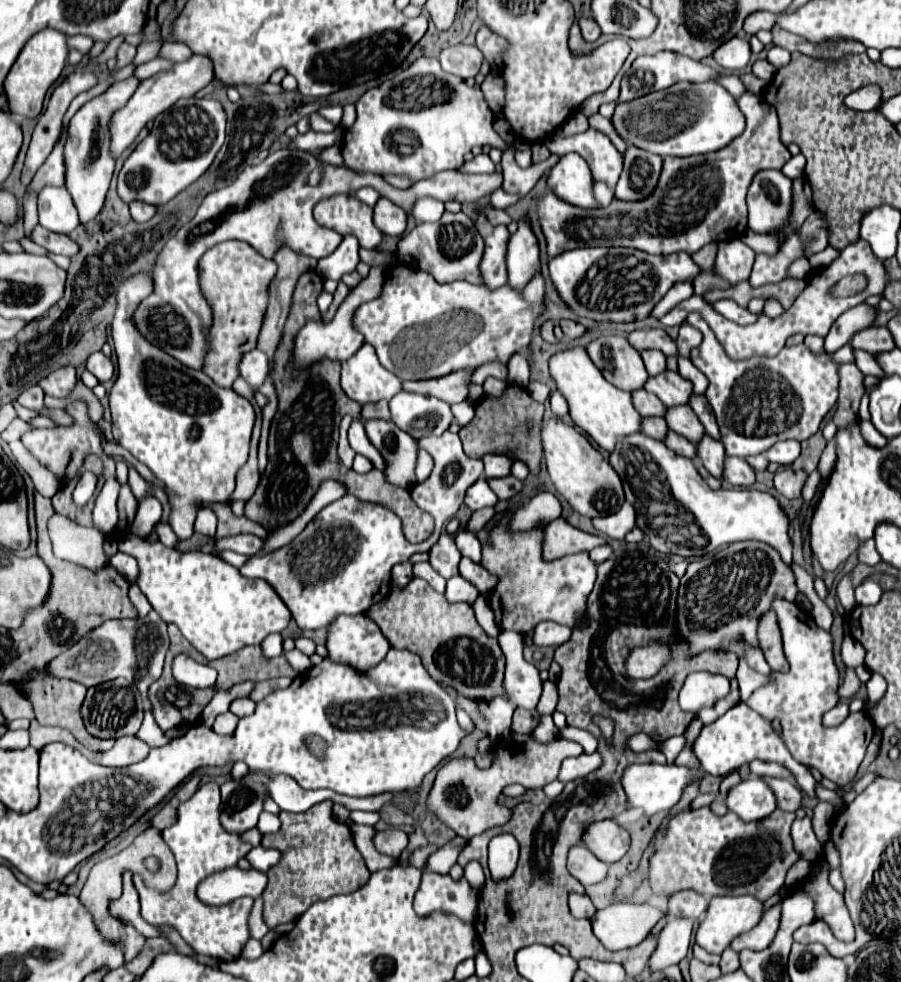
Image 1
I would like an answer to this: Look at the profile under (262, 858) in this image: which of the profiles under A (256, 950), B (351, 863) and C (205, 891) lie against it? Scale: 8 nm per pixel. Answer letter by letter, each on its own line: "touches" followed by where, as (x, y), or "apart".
A: apart
B: touches (278, 851)
C: touches (258, 870)

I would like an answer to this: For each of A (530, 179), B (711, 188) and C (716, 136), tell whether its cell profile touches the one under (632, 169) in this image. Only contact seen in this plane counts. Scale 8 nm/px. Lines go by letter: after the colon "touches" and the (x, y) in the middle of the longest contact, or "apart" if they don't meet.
A: apart
B: touches (650, 194)
C: touches (646, 151)

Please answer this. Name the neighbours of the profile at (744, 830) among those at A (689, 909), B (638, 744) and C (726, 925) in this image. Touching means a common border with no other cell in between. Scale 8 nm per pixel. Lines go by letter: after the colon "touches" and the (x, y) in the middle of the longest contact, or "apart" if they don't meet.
A: touches (690, 889)
B: apart
C: touches (739, 895)

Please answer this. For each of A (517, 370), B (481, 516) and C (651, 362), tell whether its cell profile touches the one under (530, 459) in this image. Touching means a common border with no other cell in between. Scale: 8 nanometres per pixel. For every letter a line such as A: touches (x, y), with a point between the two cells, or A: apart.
A: touches (517, 385)
B: apart
C: apart

